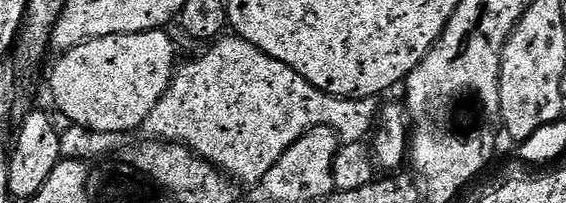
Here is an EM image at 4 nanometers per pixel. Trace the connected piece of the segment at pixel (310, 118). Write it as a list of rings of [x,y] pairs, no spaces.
[[[236,35],[222,36],[206,49],[202,57],[174,72],[168,91],[141,125],[140,132],[149,136],[146,138],[186,145],[238,182],[261,183],[287,147],[308,129],[325,125],[342,142],[365,141],[374,132],[379,117],[376,97],[338,99],[327,95],[287,63],[271,59]]]

